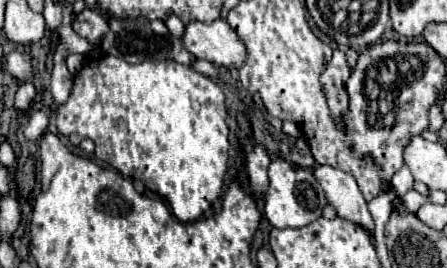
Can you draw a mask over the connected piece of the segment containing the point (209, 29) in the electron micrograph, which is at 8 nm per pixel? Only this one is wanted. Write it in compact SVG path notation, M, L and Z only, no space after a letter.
M218 18L210 24L186 24L182 46L196 58L208 60L214 66L238 70L246 62L246 46L238 40L230 24L226 24L226 18Z

